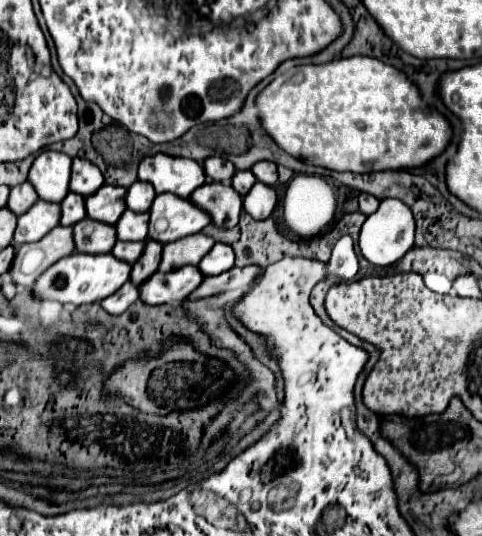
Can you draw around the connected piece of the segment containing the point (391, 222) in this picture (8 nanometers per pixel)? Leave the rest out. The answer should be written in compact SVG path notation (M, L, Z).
M383 199L379 209L367 217L363 223L363 229L359 233L359 247L367 261L373 265L391 265L399 261L411 247L415 239L415 219L411 215L411 209L399 201L399 199Z

